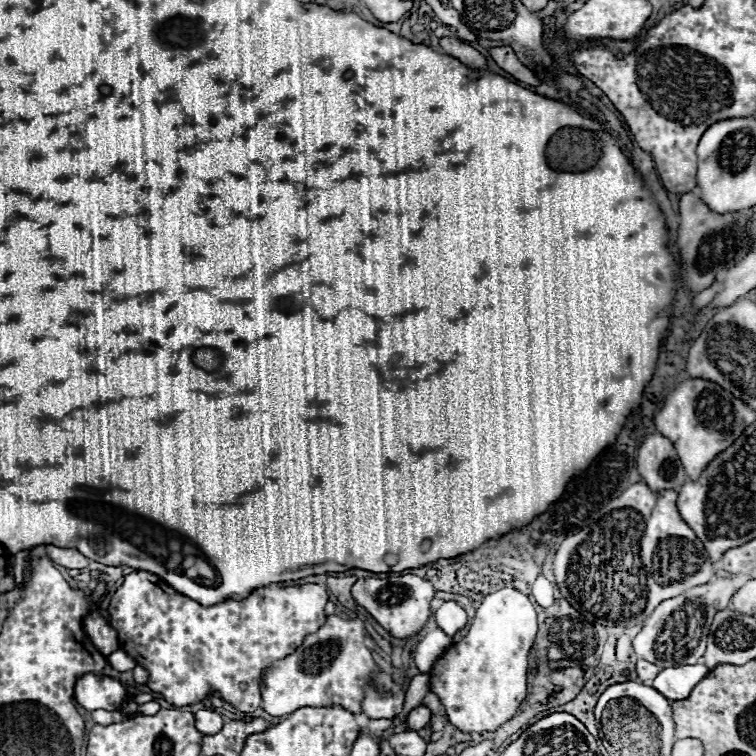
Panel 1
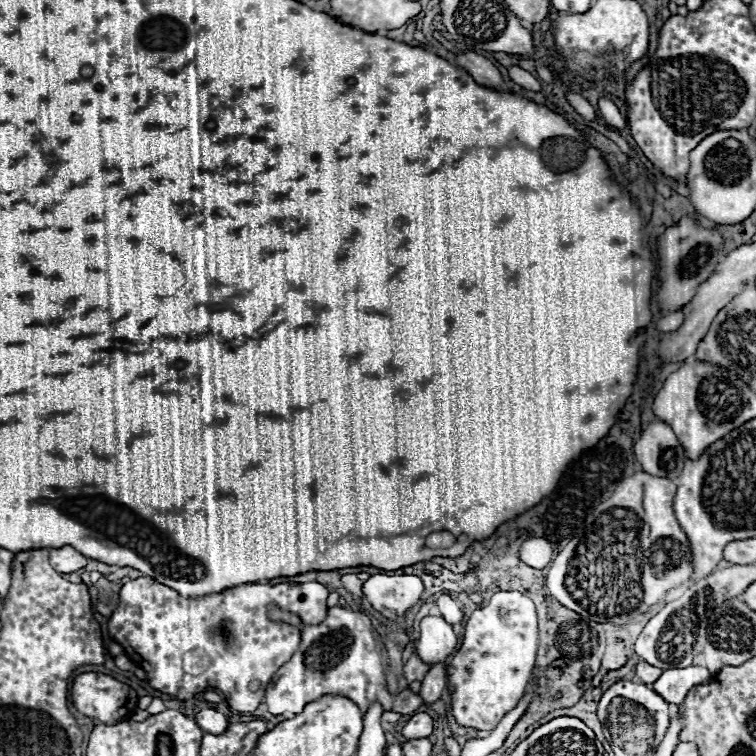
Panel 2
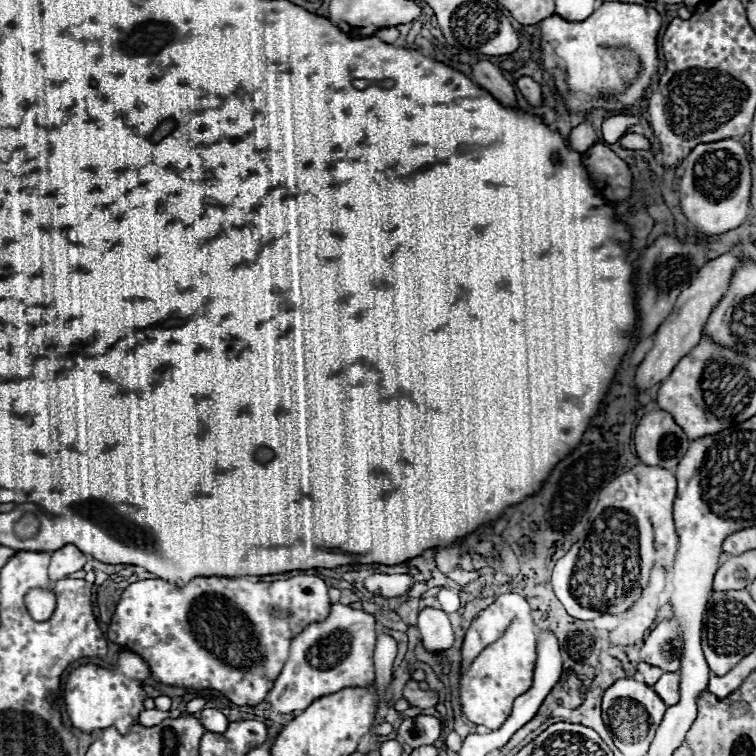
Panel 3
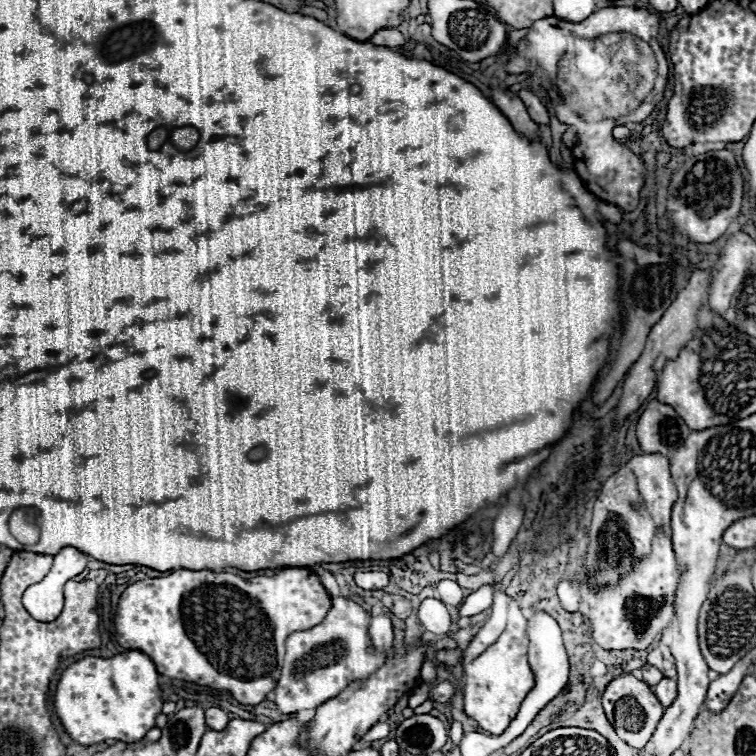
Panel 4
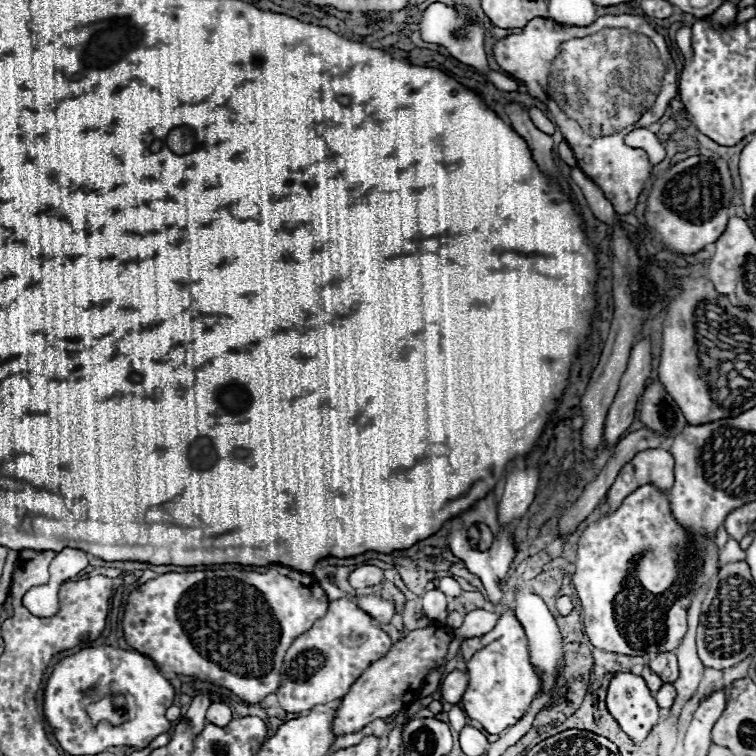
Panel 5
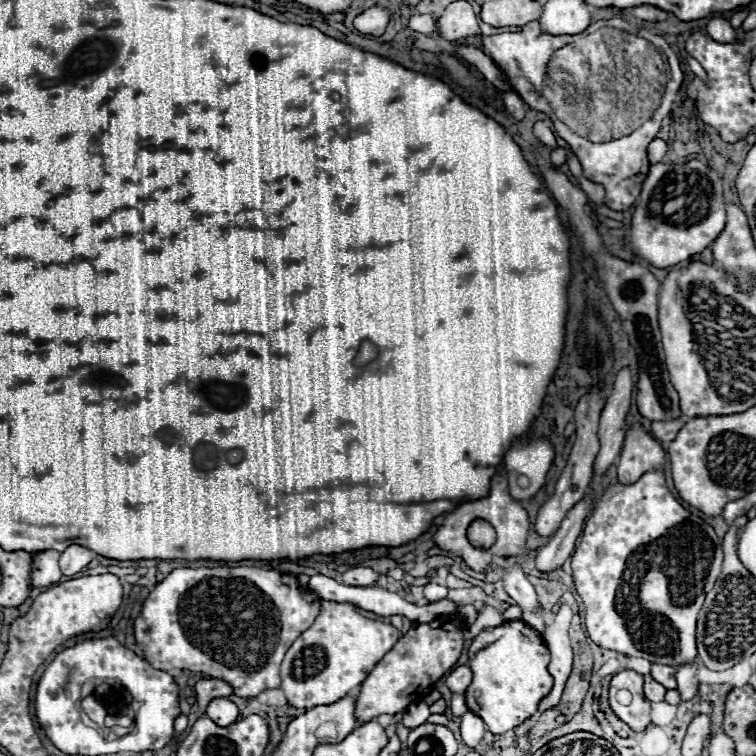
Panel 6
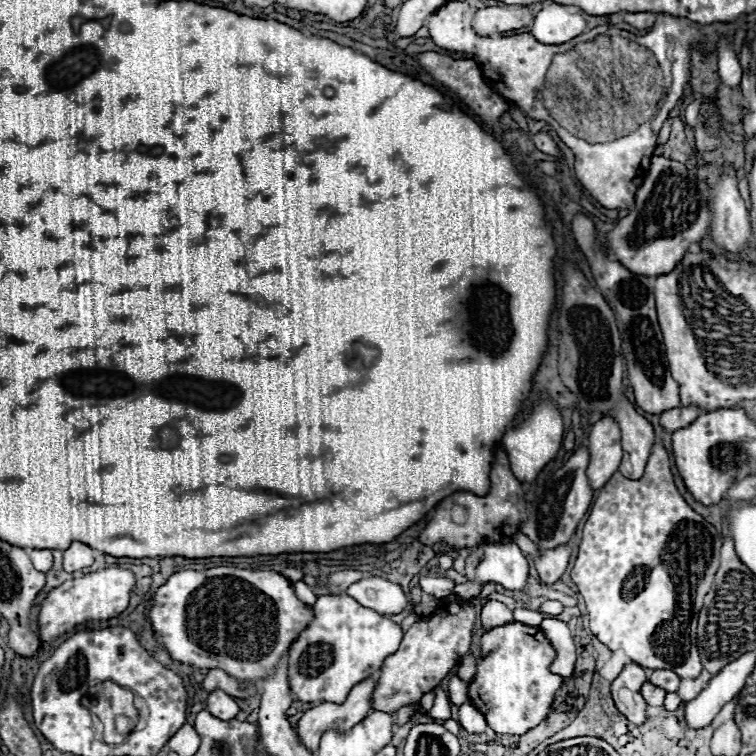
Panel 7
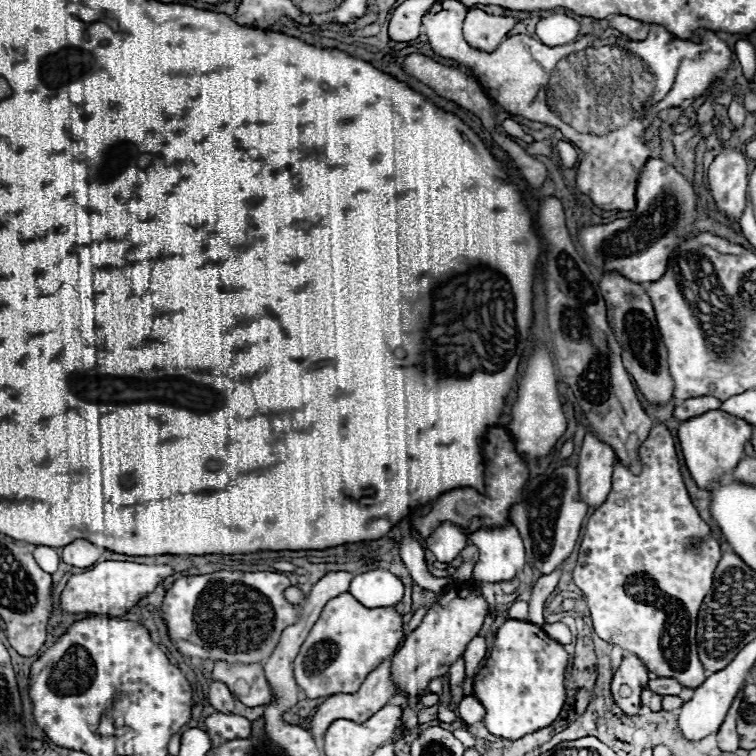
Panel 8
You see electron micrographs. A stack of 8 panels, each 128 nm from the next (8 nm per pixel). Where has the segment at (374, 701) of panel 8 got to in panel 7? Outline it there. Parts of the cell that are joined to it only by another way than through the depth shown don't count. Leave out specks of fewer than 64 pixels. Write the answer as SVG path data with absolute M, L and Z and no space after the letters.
M366 678L360 684L356 684L346 702L334 704L334 702L322 702L316 708L310 708L300 718L296 732L302 740L302 744L316 752L320 738L326 730L350 730L350 726L356 726L366 718L366 714L372 710L372 694L376 690L376 678Z

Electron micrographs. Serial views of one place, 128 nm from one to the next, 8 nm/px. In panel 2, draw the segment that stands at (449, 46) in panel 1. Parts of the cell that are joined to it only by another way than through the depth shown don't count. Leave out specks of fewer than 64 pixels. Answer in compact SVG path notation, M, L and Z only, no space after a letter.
M466 52L466 54L456 56L456 64L460 68L464 68L480 86L504 90L504 82L502 82L498 68L490 60L486 60L484 56L478 56L474 52Z

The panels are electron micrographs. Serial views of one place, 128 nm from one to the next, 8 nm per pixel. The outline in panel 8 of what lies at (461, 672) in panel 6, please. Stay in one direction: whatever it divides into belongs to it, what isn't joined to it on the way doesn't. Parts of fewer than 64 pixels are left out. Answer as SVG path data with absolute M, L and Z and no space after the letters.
M476 636L474 640L470 640L470 644L466 646L466 652L464 652L466 676L472 678L478 672L478 664L486 656L486 650L488 650L488 642L484 636Z

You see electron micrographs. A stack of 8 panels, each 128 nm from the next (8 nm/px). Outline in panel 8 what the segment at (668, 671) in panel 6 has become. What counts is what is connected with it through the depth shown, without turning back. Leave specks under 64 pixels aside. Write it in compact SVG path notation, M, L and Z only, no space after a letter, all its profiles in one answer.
M654 678L648 682L648 688L660 696L676 696L682 690L682 686L672 678Z

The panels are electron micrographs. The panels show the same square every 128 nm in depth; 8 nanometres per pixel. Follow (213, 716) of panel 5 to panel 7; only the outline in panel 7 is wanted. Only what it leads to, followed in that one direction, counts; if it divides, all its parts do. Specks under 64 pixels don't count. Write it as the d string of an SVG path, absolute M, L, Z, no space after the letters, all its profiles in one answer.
M214 690L214 692L210 692L210 698L208 698L208 712L214 714L216 718L230 720L238 714L238 704L226 692Z

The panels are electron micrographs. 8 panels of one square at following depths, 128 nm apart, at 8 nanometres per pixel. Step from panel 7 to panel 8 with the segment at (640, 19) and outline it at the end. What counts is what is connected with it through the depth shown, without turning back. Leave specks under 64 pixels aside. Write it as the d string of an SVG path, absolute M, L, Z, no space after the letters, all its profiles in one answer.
M616 14L610 20L610 28L618 30L620 34L626 34L630 40L642 40L642 38L646 38L646 34L650 30L648 24L638 22L634 18L628 18L628 16L620 16L620 14Z

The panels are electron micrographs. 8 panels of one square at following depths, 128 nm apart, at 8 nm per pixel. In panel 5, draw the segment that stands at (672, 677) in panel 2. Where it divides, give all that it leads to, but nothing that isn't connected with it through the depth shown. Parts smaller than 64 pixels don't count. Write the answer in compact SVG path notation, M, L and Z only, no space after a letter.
M664 684L660 688L660 692L656 694L656 702L658 702L660 708L670 708L672 702L674 702L674 698L676 698L676 690L674 690L672 684Z

